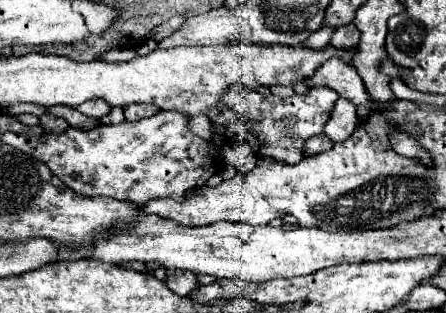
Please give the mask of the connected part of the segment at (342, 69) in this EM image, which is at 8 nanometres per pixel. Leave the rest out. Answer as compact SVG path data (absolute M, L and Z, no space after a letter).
M328 59L326 63L322 63L322 67L318 67L318 71L310 79L306 79L306 83L310 87L330 87L354 105L368 105L370 109L374 109L374 103L368 99L362 77L352 65L344 65L340 59Z

